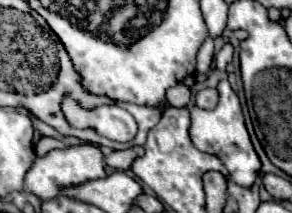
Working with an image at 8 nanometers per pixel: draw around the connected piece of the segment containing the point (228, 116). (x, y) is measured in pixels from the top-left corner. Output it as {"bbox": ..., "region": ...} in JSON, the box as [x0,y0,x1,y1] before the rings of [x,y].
{"bbox":[192,80,260,186],"region":[[[220,80],[218,84],[218,94],[220,102],[214,110],[192,110],[192,142],[196,142],[198,150],[204,150],[208,154],[216,154],[224,160],[224,166],[230,174],[230,178],[238,186],[252,186],[254,180],[258,178],[260,172],[260,158],[254,152],[254,146],[250,142],[250,136],[244,126],[244,116],[242,116],[242,106],[232,90],[228,80]]]}

